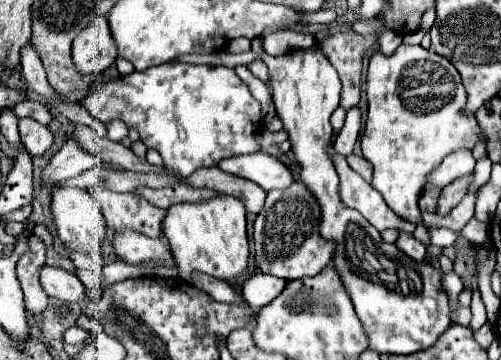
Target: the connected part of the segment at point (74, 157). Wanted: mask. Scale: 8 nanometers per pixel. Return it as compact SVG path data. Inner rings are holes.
M68 137L68 141L62 145L62 149L52 157L48 167L44 169L44 181L50 185L58 185L62 179L78 177L80 173L92 169L100 159L96 155L90 155L90 151L82 151L78 143Z

